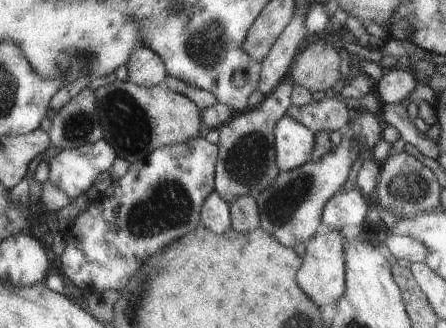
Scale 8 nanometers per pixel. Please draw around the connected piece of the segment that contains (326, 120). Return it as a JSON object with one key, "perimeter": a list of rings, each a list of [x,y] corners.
{"perimeter":[[[335,95],[331,98],[323,98],[318,102],[311,101],[306,106],[291,104],[285,116],[314,132],[331,133],[342,128],[350,120],[351,111],[344,104],[344,100]]]}

